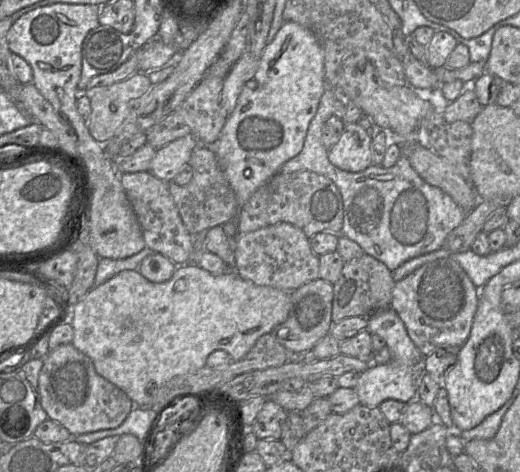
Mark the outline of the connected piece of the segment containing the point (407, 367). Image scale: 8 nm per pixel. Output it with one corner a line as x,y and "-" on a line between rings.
391,307
376,311
367,317
367,330
381,336
388,347
391,359
386,364
371,364
360,373
355,390
360,404
368,407
379,407
387,399
409,403
417,398
417,385
414,382
414,367
423,361
425,356
409,337
399,315

